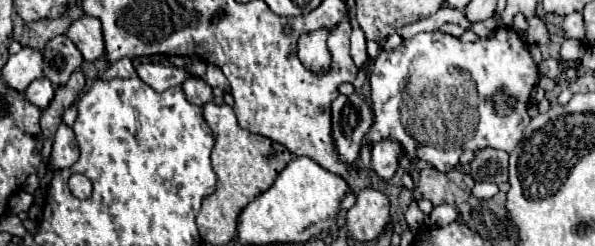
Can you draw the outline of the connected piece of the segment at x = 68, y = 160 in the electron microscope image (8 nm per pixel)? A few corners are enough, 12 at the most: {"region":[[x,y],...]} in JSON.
{"region":[[62,123],[54,137],[50,167],[66,169],[78,161],[72,127]]}

